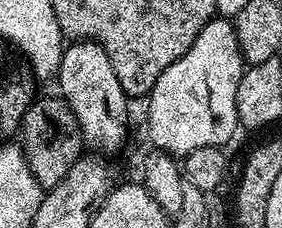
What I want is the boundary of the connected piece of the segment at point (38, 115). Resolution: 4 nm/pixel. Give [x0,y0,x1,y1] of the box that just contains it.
[19,97,83,191]

